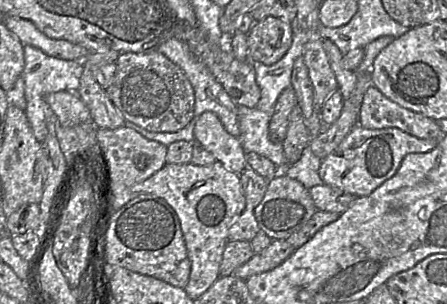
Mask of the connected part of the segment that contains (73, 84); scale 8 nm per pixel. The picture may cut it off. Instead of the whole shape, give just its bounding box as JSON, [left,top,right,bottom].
[21,45,83,143]

